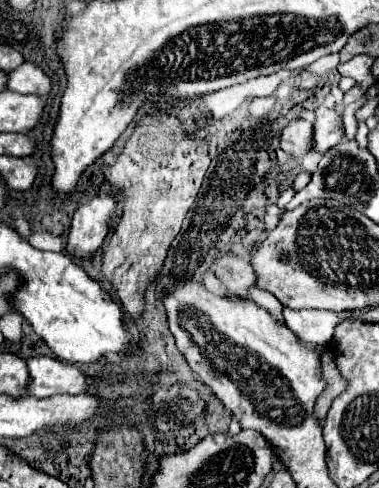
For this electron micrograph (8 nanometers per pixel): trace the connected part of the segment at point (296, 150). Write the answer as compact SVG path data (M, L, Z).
M293 120L281 138L281 150L295 156L305 156L313 146L313 124L307 120Z

